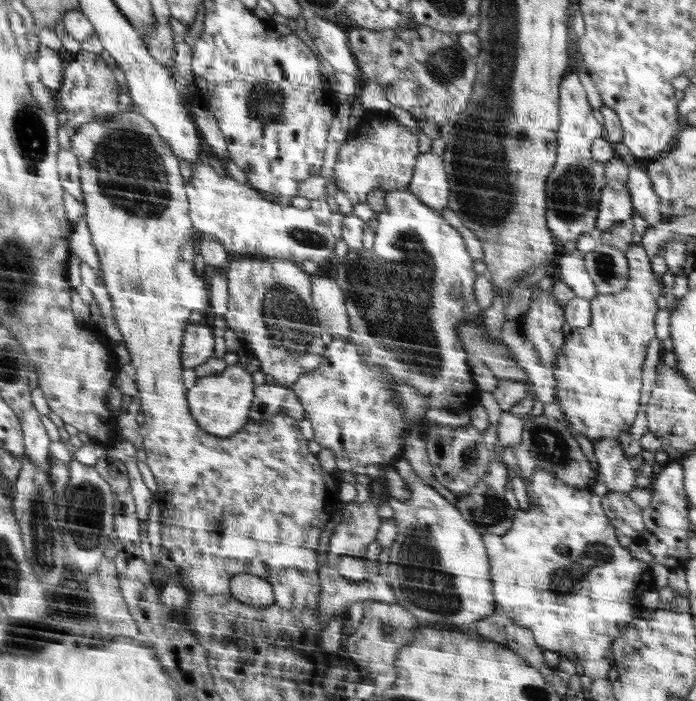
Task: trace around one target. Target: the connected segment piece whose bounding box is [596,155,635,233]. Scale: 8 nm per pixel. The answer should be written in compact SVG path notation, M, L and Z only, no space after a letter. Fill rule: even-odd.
M618 155L605 165L607 166L607 185L602 190L602 200L599 202L599 220L596 225L598 233L623 223L635 214L631 191L626 190L626 180L629 177L628 166Z

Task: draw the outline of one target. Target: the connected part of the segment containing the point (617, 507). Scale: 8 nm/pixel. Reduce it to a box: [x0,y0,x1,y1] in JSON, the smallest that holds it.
[602,491,645,541]

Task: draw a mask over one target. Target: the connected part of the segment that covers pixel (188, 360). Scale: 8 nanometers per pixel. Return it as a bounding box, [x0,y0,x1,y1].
[183,323,214,370]

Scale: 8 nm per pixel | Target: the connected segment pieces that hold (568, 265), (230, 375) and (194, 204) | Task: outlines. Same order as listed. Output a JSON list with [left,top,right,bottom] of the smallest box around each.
[[558,249,598,300],[187,365,254,436],[187,149,336,264]]

